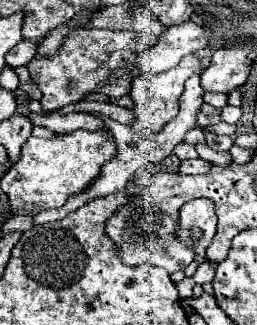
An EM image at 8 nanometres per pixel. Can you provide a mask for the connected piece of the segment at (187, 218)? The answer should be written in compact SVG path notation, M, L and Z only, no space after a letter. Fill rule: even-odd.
M194 199L188 201L182 209L180 209L180 219L178 219L178 227L180 227L180 241L186 243L188 247L194 249L196 263L204 263L204 253L206 247L210 245L214 233L216 233L216 213L214 213L214 203L210 199ZM190 229L200 229L202 237L198 241L194 241L190 237Z

